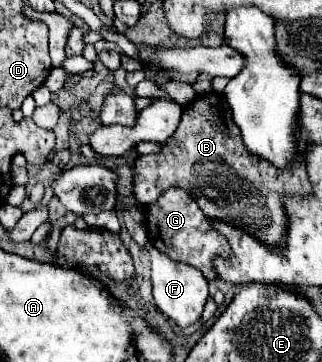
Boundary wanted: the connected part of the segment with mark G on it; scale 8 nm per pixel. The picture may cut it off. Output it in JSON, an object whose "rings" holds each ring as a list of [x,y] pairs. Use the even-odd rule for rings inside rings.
{"rings":[[[180,188],[166,190],[154,204],[148,206],[148,240],[160,252],[168,254],[172,260],[198,268],[208,280],[216,278],[212,258],[216,254],[224,254],[224,256],[230,254],[226,238],[212,228],[208,218],[202,216],[202,210],[194,202],[194,198]]]}

